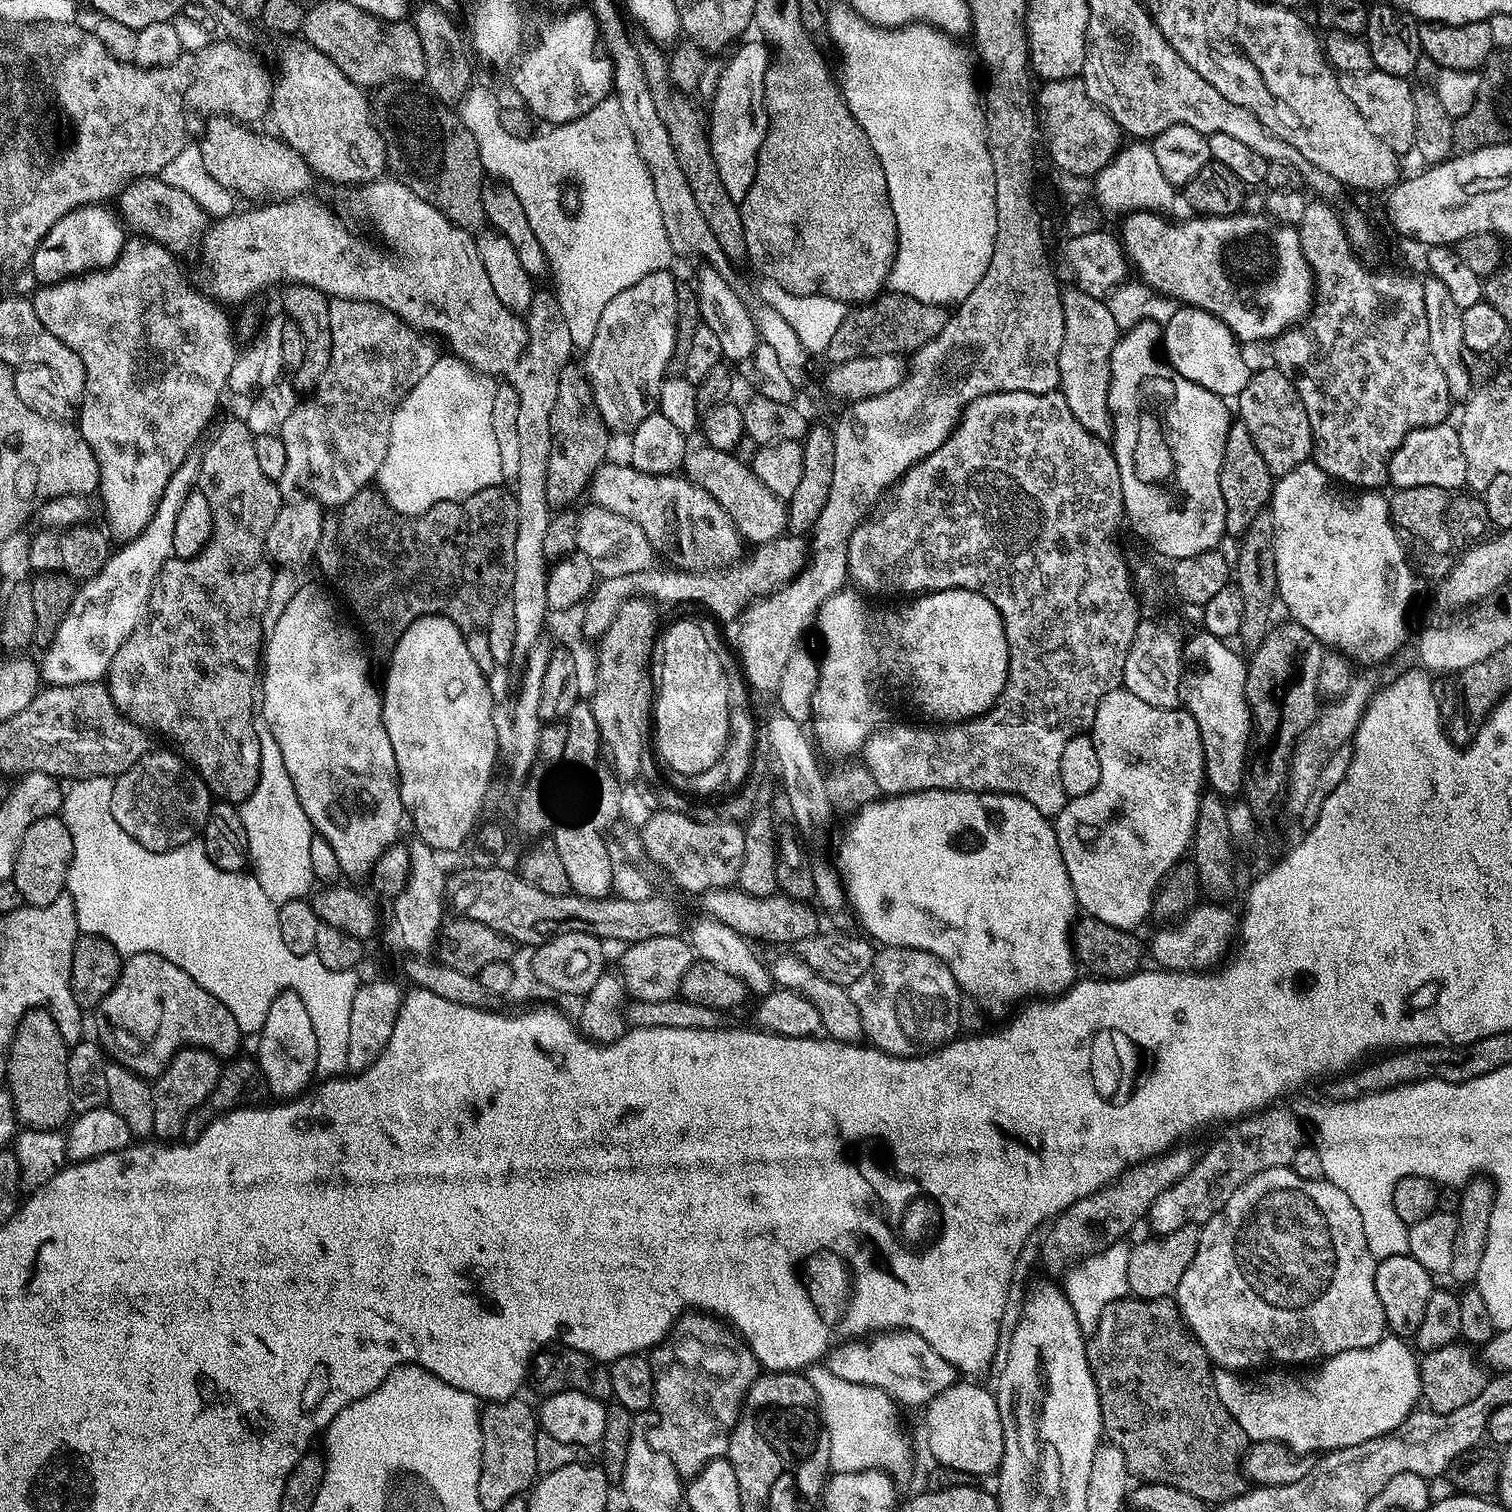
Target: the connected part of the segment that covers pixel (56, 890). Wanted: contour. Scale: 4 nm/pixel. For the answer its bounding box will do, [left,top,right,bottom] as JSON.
[11,816,73,906]

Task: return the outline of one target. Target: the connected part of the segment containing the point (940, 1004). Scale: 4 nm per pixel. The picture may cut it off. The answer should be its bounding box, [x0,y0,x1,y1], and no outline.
[847,947,962,1056]

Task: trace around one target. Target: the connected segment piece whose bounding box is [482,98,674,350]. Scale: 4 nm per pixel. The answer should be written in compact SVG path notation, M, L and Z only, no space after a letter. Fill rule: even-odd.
M616 99L598 102L598 106L582 114L582 118L547 130L549 132L541 136L533 134L523 140L492 126L485 130L484 136L482 132L482 155L487 171L501 176L496 178L516 195L518 202L522 202L522 210L526 210L526 218L530 218L538 242L542 242L551 275L556 275L554 295L560 301L562 318L566 318L566 327L570 329L572 347L587 350L590 342L594 342L594 330L598 330L598 320L602 318L602 310L606 310L606 302L634 286L634 282L646 278L646 274L665 271L668 263L674 260L674 253L666 238L666 226L662 226L662 213L658 211L650 170L646 170L642 154L638 154L638 142L634 142L634 134L630 134L630 126L626 126L622 106L618 106ZM568 179L572 179L580 191L580 209L573 220L560 205L560 187Z

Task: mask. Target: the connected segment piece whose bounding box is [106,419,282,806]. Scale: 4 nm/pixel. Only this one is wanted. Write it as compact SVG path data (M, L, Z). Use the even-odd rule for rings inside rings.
M243 419L228 420L220 428L220 433L213 438L208 450L200 459L200 483L199 487L206 494L206 502L210 502L210 514L212 515L212 537L208 545L201 550L193 560L181 560L173 558L165 560L160 568L160 574L156 577L156 587L152 589L150 607L146 613L146 619L130 634L130 638L114 654L112 664L108 668L106 687L116 709L139 724L145 730L153 733L161 732L164 736L176 740L179 755L194 769L197 776L201 776L204 785L207 786L213 797L221 801L237 806L244 803L254 794L258 786L258 774L260 773L260 735L256 733L258 719L258 700L252 697L252 691L258 688L258 669L262 664L262 645L266 640L264 631L264 611L270 598L270 586L272 585L273 569L268 569L269 561L266 559L265 544L267 532L271 523L274 522L282 505L280 498L281 485L275 480L266 478L258 466L258 458L254 451L256 437L252 435L247 423Z

